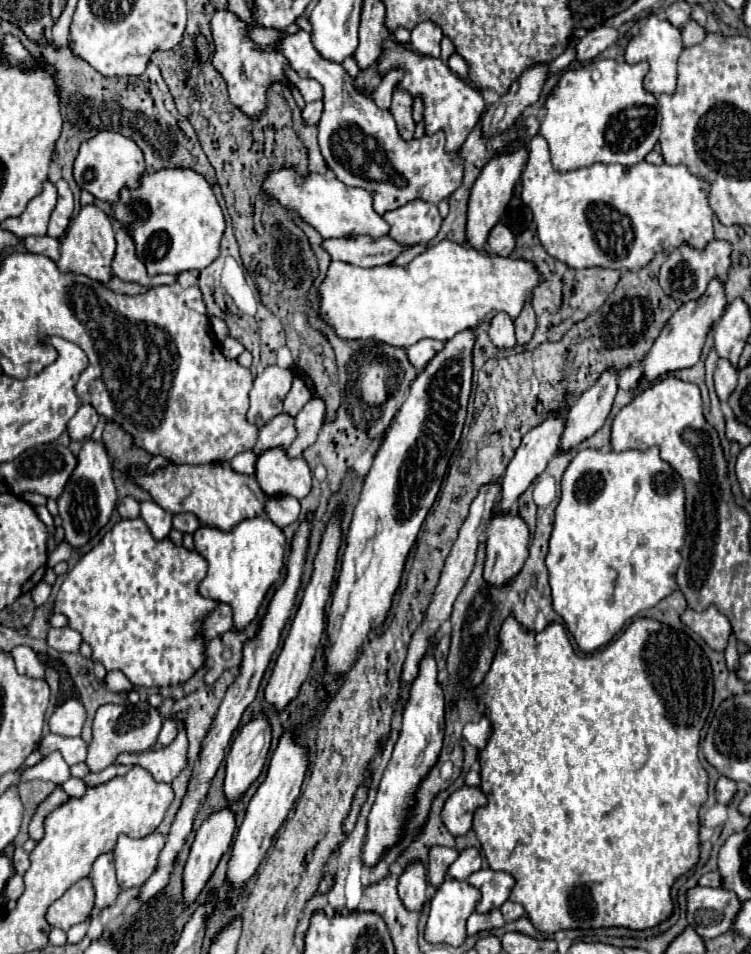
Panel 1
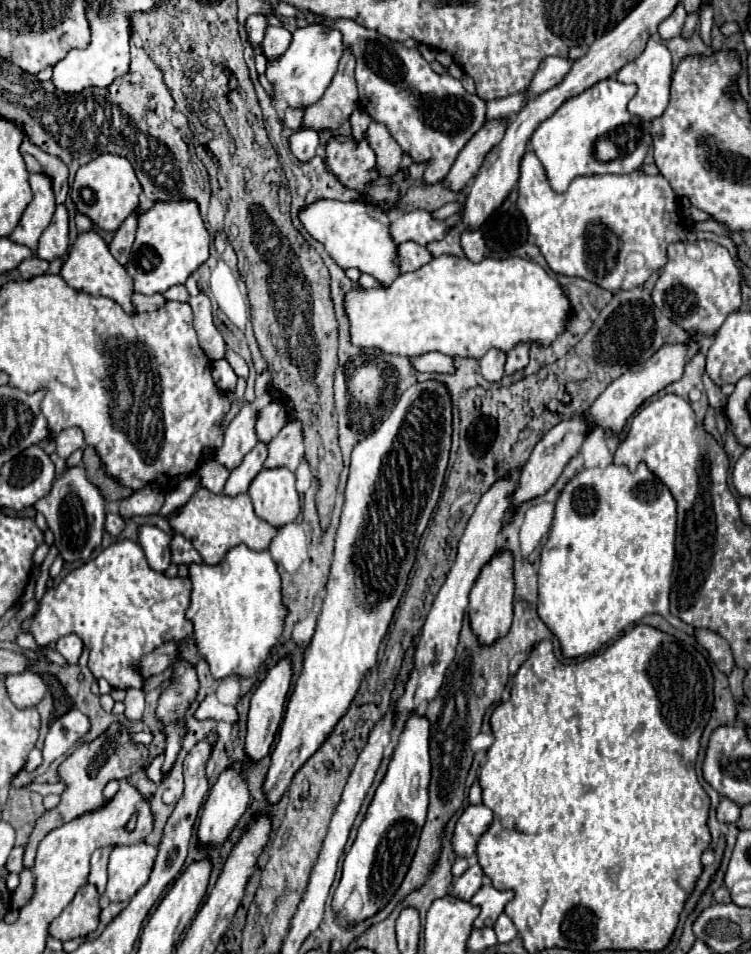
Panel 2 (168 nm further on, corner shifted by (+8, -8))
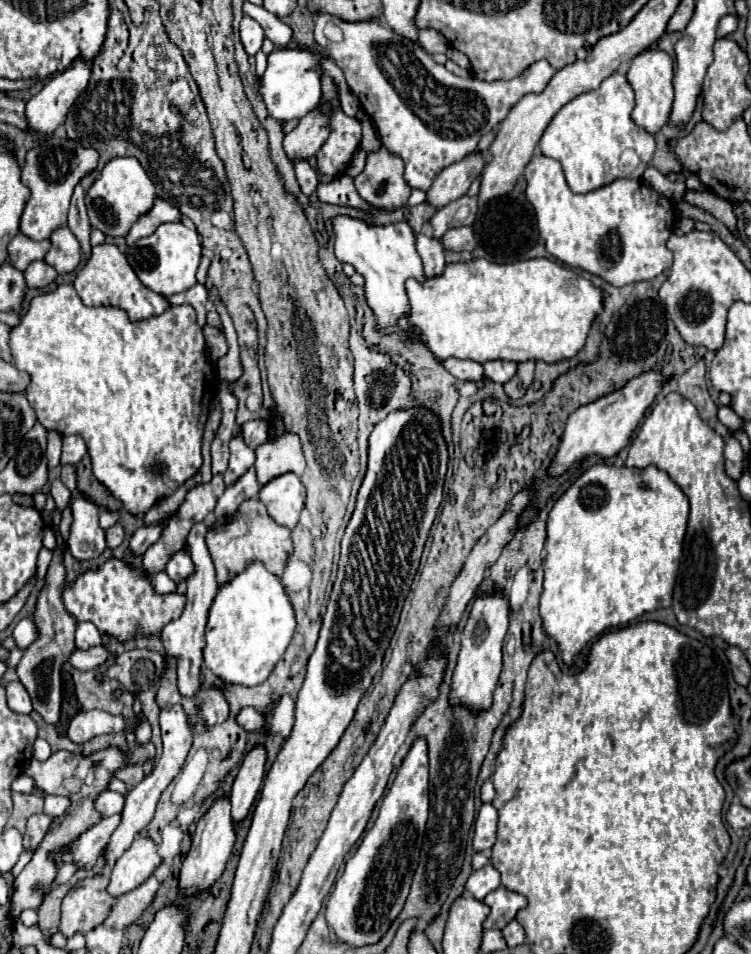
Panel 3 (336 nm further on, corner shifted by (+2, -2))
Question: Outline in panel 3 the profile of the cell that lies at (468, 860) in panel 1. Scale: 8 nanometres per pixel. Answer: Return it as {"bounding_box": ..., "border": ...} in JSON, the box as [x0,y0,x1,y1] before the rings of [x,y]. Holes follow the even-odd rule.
{"bounding_box":[466,863,500,899],"border":[[[486,863],[482,869],[478,871],[472,871],[468,881],[466,881],[466,889],[472,897],[476,899],[484,899],[484,895],[488,895],[490,891],[494,891],[496,887],[500,887],[500,873],[490,865]]]}

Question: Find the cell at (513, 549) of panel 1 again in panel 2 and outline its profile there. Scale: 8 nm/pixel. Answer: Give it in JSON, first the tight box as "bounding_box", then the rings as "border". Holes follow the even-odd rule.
{"bounding_box":[470,551,514,645],"border":[[[508,551],[496,553],[496,557],[482,569],[478,581],[470,591],[470,629],[482,645],[492,645],[498,637],[504,637],[512,625],[512,597],[514,597],[514,579],[512,579],[512,555]]]}

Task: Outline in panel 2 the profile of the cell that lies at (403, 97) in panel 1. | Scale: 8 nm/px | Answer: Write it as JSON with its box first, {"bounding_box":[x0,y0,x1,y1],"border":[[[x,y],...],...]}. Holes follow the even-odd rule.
{"bounding_box":[366,123,402,177],"border":[[[370,123],[366,131],[366,141],[370,141],[370,149],[376,153],[376,169],[380,177],[394,177],[400,169],[402,161],[402,149],[400,145],[390,137],[388,129],[380,123]]]}

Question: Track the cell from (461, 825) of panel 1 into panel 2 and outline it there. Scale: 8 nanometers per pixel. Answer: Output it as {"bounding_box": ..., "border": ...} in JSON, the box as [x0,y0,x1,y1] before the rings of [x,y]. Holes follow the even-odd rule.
{"bounding_box":[454,805,494,857],"border":[[[470,805],[466,807],[466,811],[462,813],[462,817],[458,819],[456,831],[454,831],[454,851],[458,857],[472,857],[476,853],[476,845],[482,837],[482,833],[486,833],[486,829],[490,827],[494,813],[490,813],[490,809],[486,809],[486,805]]]}

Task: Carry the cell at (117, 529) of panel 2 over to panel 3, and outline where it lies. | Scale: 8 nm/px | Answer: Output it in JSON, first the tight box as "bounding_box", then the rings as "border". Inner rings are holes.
{"bounding_box":[106,525,124,547],"border":[[[112,525],[110,529],[106,529],[106,543],[108,543],[108,547],[118,547],[120,543],[124,541],[124,527],[122,525]]]}

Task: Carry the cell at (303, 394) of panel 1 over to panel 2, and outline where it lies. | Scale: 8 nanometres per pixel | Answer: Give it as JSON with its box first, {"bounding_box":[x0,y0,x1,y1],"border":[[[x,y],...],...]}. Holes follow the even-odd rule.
{"bounding_box":[256,403,286,443],"border":[[[270,403],[266,409],[262,409],[258,413],[258,421],[256,421],[256,437],[262,443],[270,443],[280,429],[286,425],[286,409],[282,403]]]}

